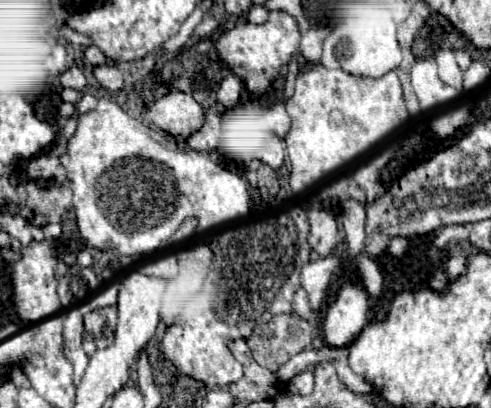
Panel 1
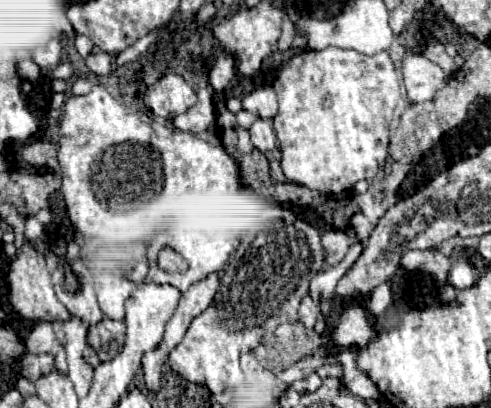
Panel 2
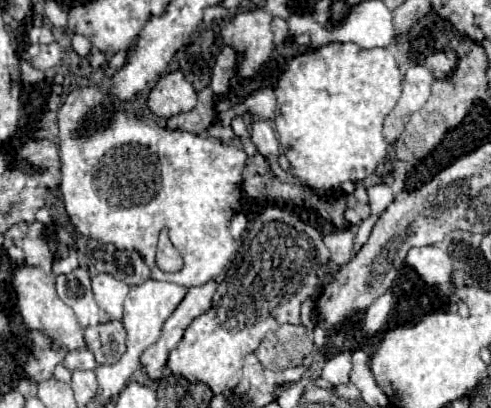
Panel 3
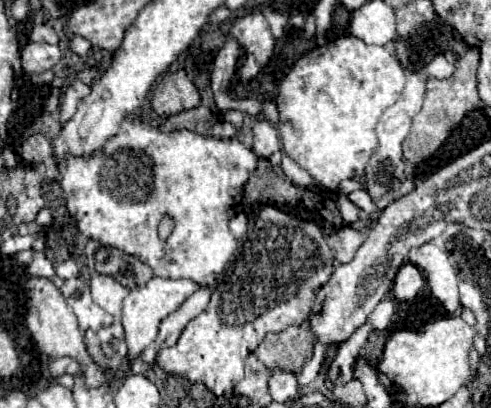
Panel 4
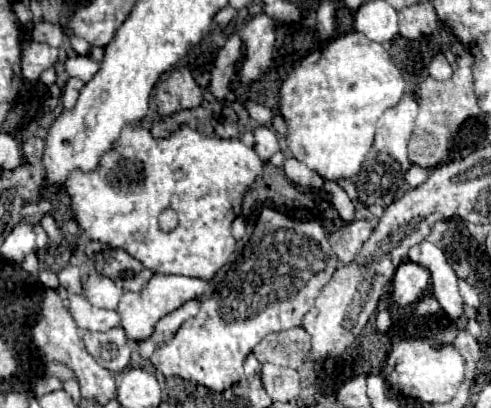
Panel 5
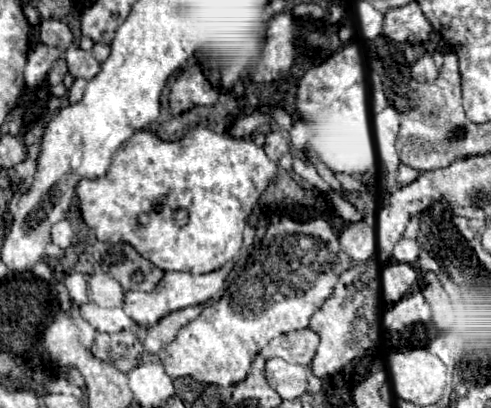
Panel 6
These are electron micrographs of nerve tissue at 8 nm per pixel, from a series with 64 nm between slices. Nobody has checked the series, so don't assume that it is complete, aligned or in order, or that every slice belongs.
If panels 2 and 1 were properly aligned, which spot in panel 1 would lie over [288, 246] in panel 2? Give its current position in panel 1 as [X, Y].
[277, 229]

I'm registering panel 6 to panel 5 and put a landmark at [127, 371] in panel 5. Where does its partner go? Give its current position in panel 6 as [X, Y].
[136, 371]

